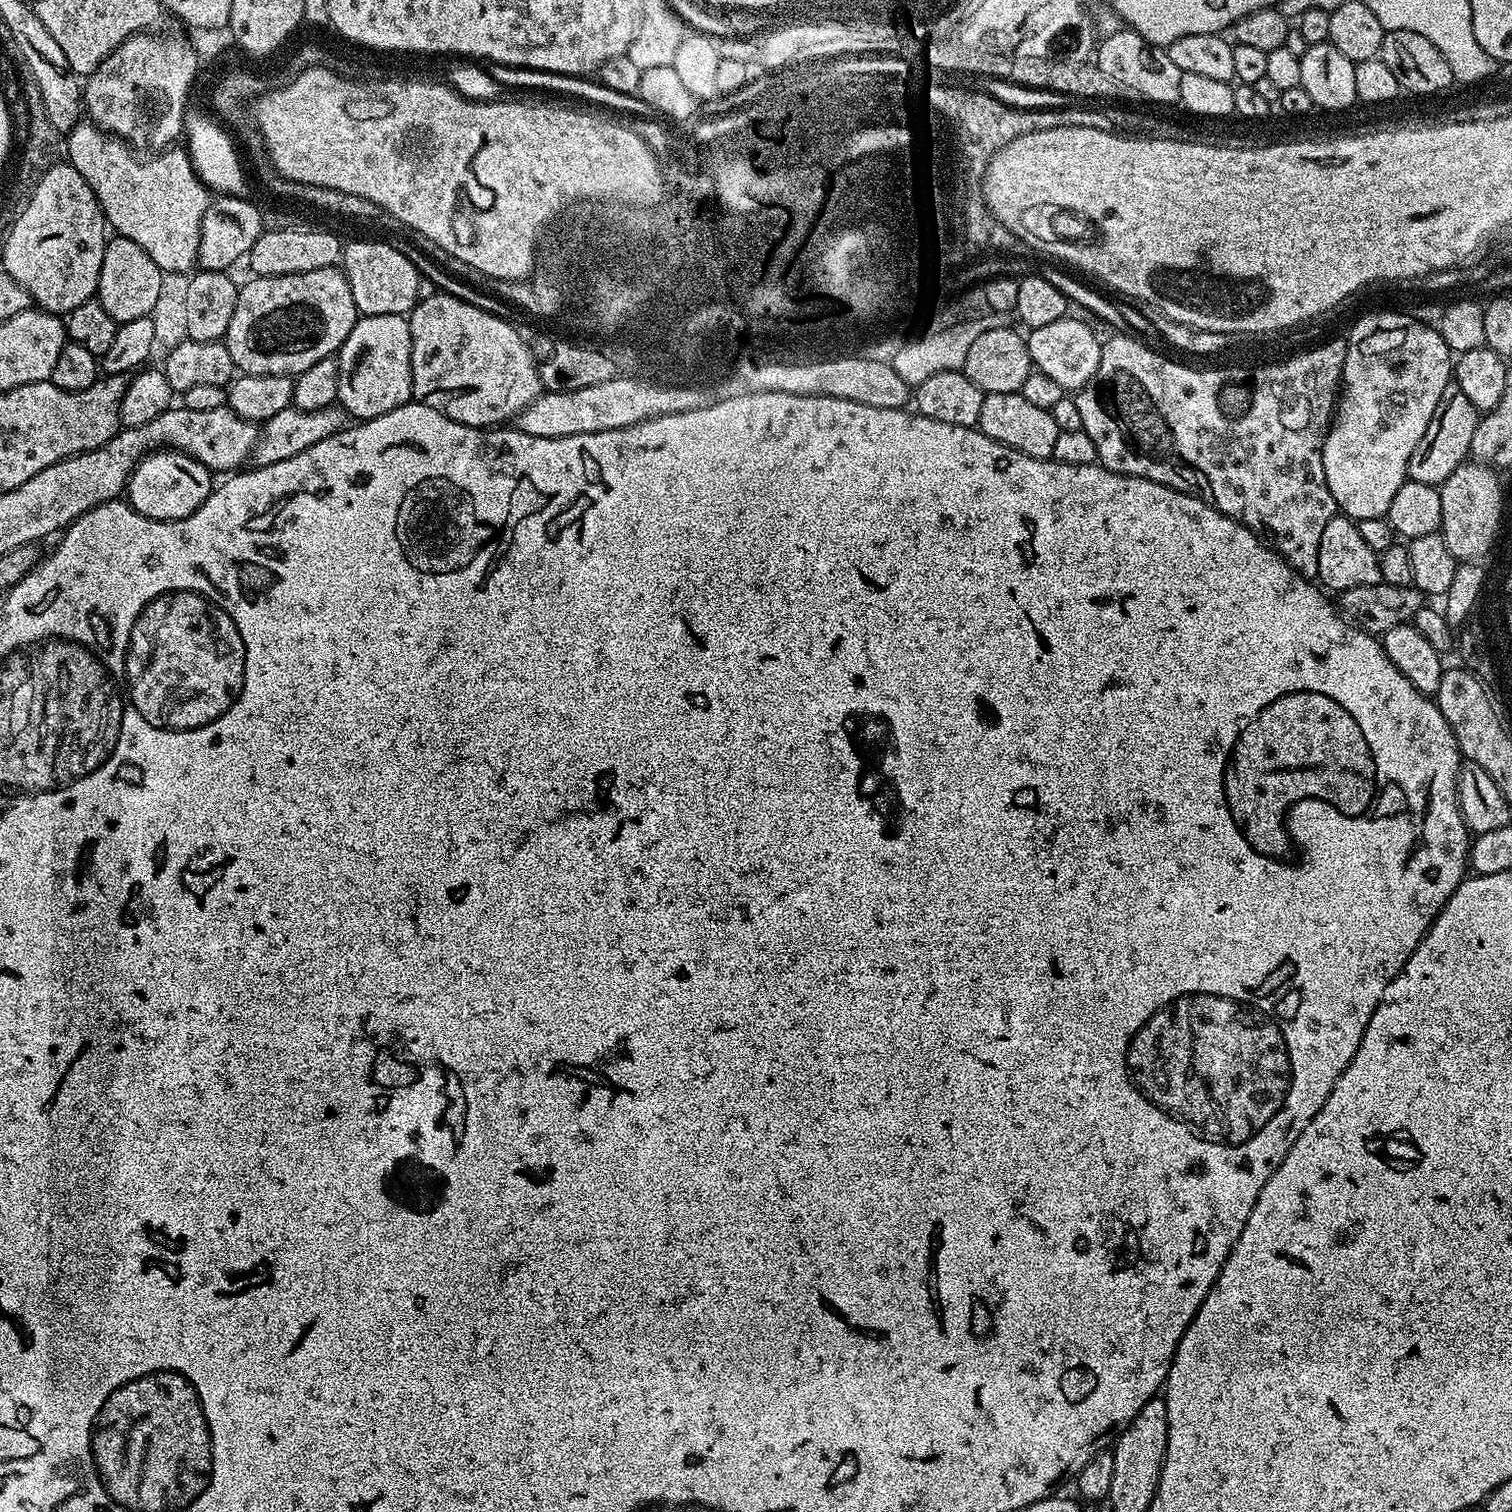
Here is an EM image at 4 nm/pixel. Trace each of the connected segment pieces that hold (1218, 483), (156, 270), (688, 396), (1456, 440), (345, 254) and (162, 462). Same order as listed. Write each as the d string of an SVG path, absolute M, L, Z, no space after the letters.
M1112 335L1114 336L1109 340L1103 341L1098 370L1092 375L1092 380L1079 389L1074 396L1078 414L1082 414L1082 428L1086 434L1090 434L1094 446L1098 446L1099 463L1109 468L1110 471L1123 476L1146 478L1150 482L1165 484L1179 492L1191 492L1193 496L1200 497L1207 504L1213 504L1222 514L1263 533L1270 541L1271 547L1284 557L1298 576L1318 577L1318 542L1322 542L1322 530L1326 530L1326 522L1330 522L1330 518L1337 515L1338 512L1334 494L1330 494L1326 486L1322 450L1324 440L1328 436L1334 409L1338 403L1338 389L1342 384L1346 350L1348 349L1347 339L1328 340L1325 344L1310 349L1309 352L1300 352L1297 356L1290 357L1289 360L1278 361L1277 364L1264 364L1261 368L1191 368L1188 364L1167 360L1162 353L1147 348L1144 345L1145 341L1135 335Z
M113 235L105 243L102 270L98 278L96 296L100 305L114 318L117 325L134 322L134 318L152 316L155 313L156 303L160 300L160 291L164 288L165 273L159 266L138 246L138 242L130 242L130 238Z
M627 374L617 375L611 380L584 386L573 392L541 391L539 398L530 402L515 417L514 424L519 431L534 434L534 438L562 438L574 434L594 434L602 430L625 428L631 424L641 424L653 416L689 412L703 408L709 403L707 387L666 382L660 384L655 379L638 381Z
M1449 382L1446 390L1442 390L1442 398L1438 398L1438 410L1434 410L1434 418L1430 418L1430 426L1426 426L1426 434L1422 434L1422 442L1414 446L1414 454L1410 454L1408 463L1408 479L1414 482L1442 485L1458 466L1469 459L1474 442L1474 430L1481 420L1481 413L1466 394L1454 382Z
M350 241L342 248L342 271L350 282L350 294L354 294L354 306L360 316L378 314L411 313L421 299L418 282L422 275L414 262L399 247L380 241Z
M159 449L148 453L136 464L128 479L126 498L136 512L152 520L176 521L190 514L204 504L214 487L212 473L196 459L184 452Z

